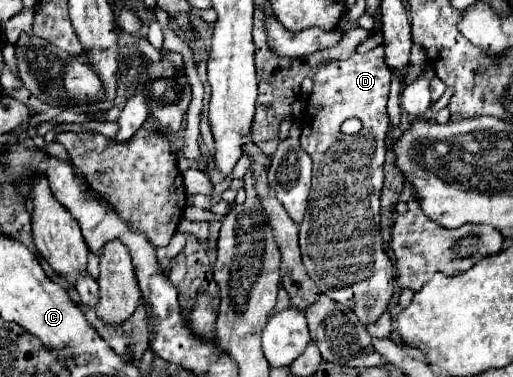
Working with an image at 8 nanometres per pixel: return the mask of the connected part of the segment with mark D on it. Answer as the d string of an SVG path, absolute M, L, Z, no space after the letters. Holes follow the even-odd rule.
M375 47L369 53L355 53L353 57L345 59L345 61L329 61L327 65L319 67L319 71L313 75L313 91L309 95L307 101L307 109L303 115L303 135L301 135L301 147L311 155L313 159L313 185L309 191L309 207L305 211L305 219L299 225L299 247L301 247L301 255L303 255L303 263L309 271L309 275L313 277L313 281L319 285L319 289L331 297L337 303L347 305L363 325L375 323L387 309L391 297L393 297L393 263L391 259L385 255L383 245L381 245L381 233L379 233L379 195L381 195L381 187L383 187L383 163L385 163L385 139L387 139L387 131L389 131L389 115L387 115L387 95L389 95L389 83L391 83L391 73L385 67L385 59L383 59L383 47ZM349 117L357 117L363 123L363 129L357 135L345 135L341 133L341 123Z

